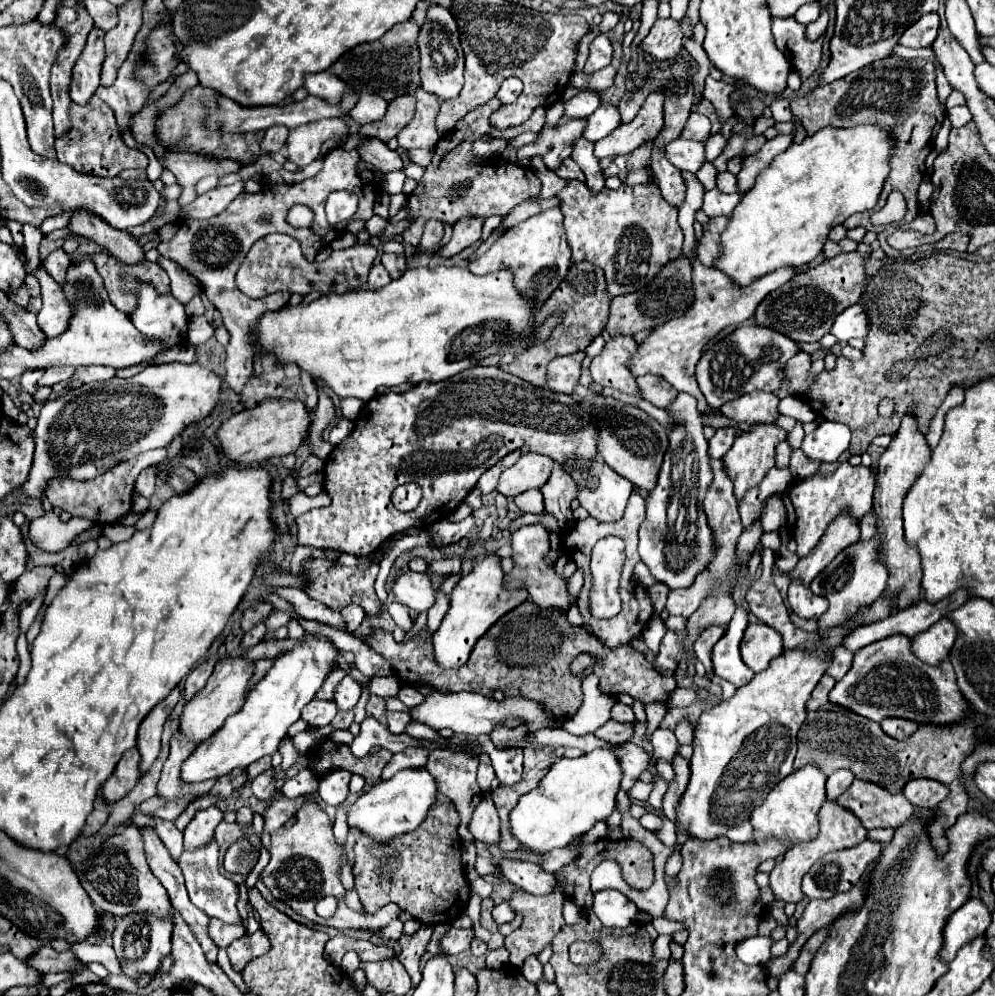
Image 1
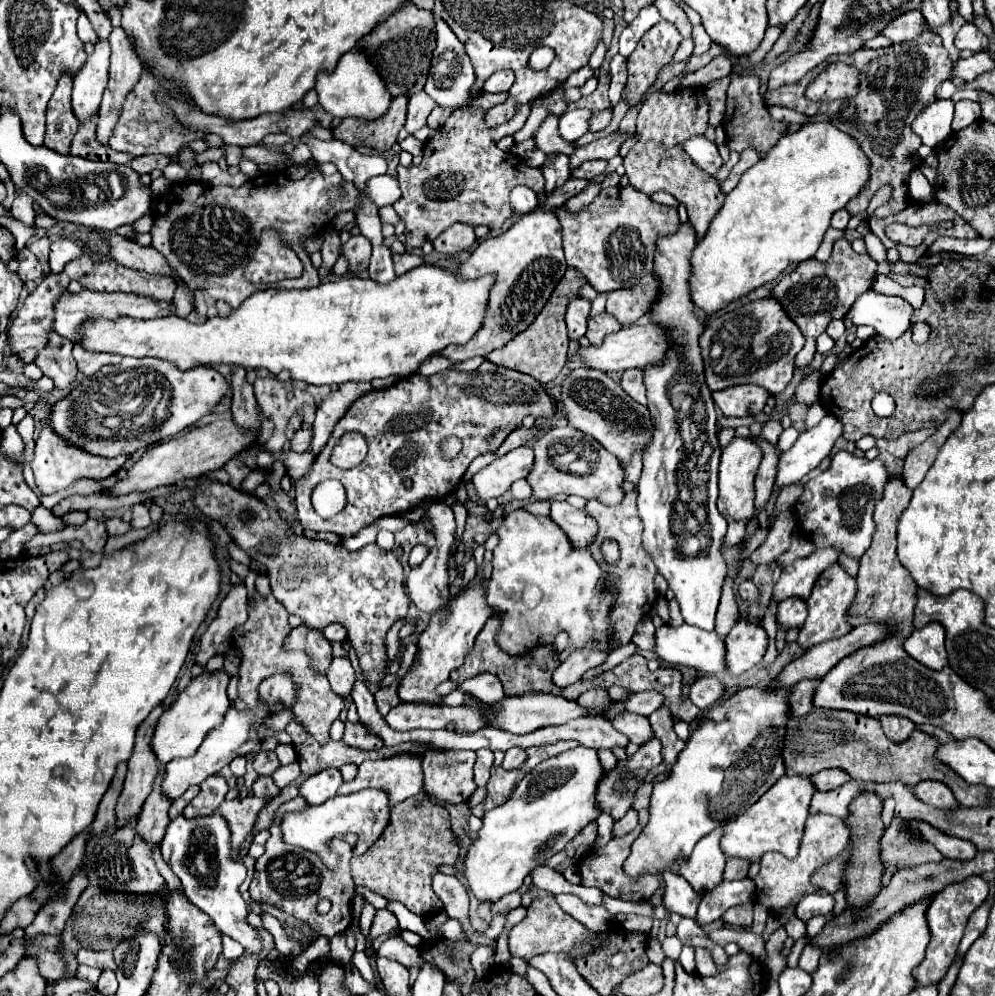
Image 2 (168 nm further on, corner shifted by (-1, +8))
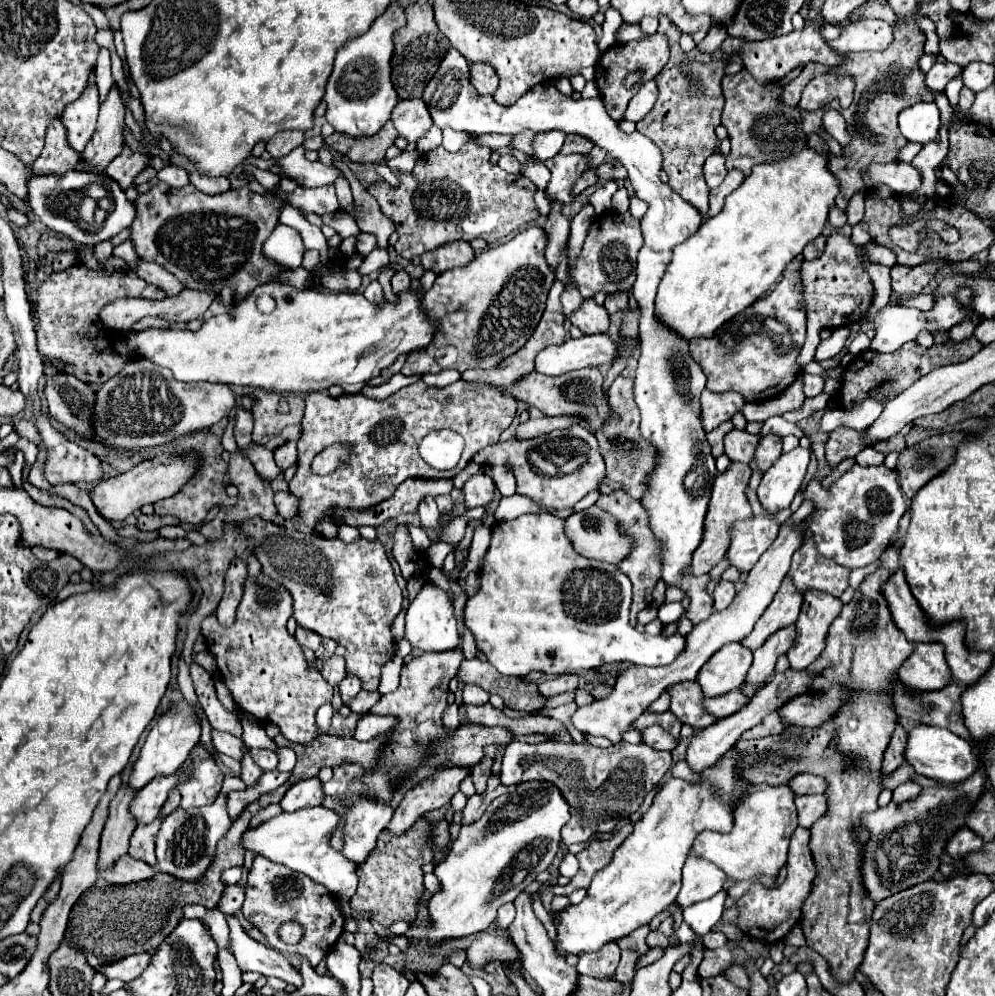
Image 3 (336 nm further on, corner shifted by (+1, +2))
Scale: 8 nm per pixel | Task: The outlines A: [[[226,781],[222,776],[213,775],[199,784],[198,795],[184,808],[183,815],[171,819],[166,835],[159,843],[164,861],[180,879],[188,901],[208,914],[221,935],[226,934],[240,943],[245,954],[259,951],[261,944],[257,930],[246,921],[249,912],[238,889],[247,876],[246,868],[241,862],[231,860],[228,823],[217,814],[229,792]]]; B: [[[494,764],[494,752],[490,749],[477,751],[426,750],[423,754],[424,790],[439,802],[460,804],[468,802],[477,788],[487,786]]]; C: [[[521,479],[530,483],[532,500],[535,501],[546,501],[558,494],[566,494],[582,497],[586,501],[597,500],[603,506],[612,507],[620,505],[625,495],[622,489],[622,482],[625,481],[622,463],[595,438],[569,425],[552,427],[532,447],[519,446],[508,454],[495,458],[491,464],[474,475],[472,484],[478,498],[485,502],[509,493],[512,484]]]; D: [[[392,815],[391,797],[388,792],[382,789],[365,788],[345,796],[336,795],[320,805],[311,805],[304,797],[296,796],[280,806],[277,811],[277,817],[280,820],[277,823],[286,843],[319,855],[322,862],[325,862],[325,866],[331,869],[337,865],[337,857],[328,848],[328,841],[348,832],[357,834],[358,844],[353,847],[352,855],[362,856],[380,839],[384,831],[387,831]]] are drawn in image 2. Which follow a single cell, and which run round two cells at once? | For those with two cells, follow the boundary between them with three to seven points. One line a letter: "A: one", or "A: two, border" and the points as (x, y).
A: two, border (216, 813), (192, 818), (182, 816)
B: two, border (476, 751), (472, 772), (473, 779), (478, 786)
C: two, border (532, 446), (534, 460), (526, 478)
D: two, border (310, 805), (301, 811), (286, 812), (281, 818)

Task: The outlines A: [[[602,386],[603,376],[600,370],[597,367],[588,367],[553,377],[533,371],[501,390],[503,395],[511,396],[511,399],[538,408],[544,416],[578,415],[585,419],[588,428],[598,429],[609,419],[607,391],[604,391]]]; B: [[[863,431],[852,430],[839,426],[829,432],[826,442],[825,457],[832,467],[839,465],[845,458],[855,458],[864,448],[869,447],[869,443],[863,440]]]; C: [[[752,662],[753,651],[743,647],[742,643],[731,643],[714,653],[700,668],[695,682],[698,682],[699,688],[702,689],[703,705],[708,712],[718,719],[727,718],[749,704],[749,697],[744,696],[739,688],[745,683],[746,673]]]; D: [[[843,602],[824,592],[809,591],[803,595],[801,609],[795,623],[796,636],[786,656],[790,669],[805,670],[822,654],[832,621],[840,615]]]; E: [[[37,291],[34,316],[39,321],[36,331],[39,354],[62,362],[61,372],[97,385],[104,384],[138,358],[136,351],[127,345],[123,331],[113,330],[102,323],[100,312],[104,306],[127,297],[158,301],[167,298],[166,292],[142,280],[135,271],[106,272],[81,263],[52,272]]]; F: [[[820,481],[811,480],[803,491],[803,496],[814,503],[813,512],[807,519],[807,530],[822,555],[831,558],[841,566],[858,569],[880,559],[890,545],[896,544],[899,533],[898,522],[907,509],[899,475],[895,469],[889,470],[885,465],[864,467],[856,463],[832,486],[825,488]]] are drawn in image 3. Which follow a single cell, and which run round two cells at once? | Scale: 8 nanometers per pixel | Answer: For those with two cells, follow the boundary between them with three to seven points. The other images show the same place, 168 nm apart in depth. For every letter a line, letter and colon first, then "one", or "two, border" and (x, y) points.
A: one
B: one
C: two, border (738, 689), (731, 689), (717, 696), (704, 697)
D: one
E: one
F: one

